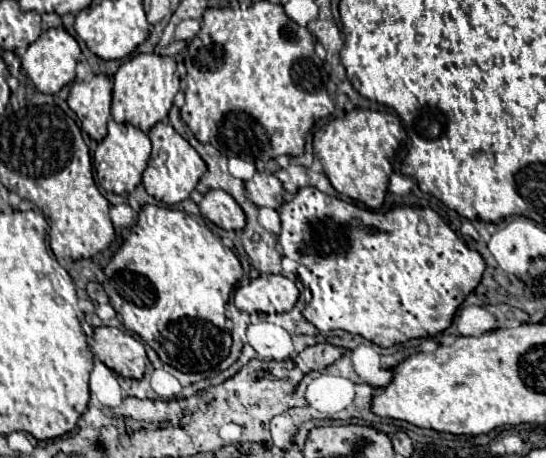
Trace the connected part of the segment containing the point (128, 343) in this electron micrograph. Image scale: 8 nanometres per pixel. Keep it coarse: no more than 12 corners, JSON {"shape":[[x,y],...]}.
{"shape":[[94,328],[94,354],[124,378],[140,380],[148,356],[118,328]]}

